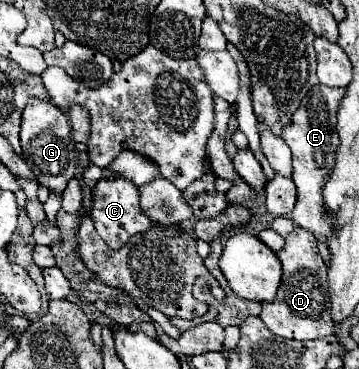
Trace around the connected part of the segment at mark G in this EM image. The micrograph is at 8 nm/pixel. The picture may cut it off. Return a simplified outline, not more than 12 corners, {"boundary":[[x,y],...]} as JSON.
{"boundary":[[32,98],[22,158],[38,184],[62,194],[76,170],[68,118]]}

